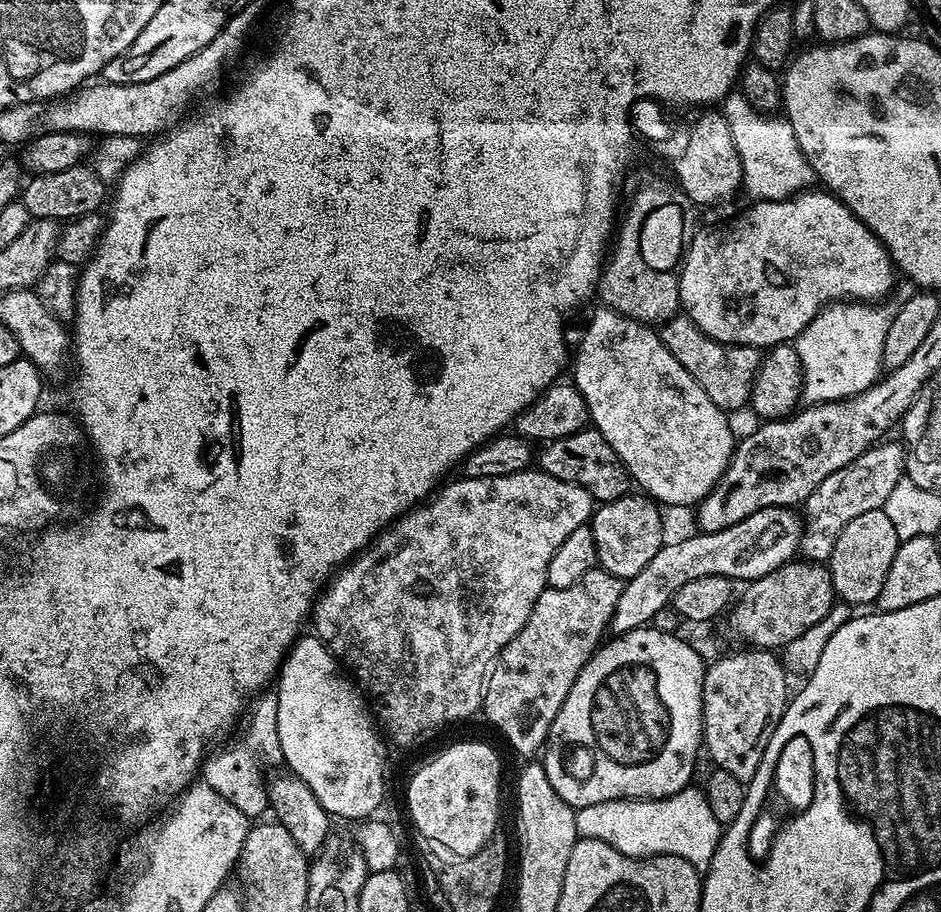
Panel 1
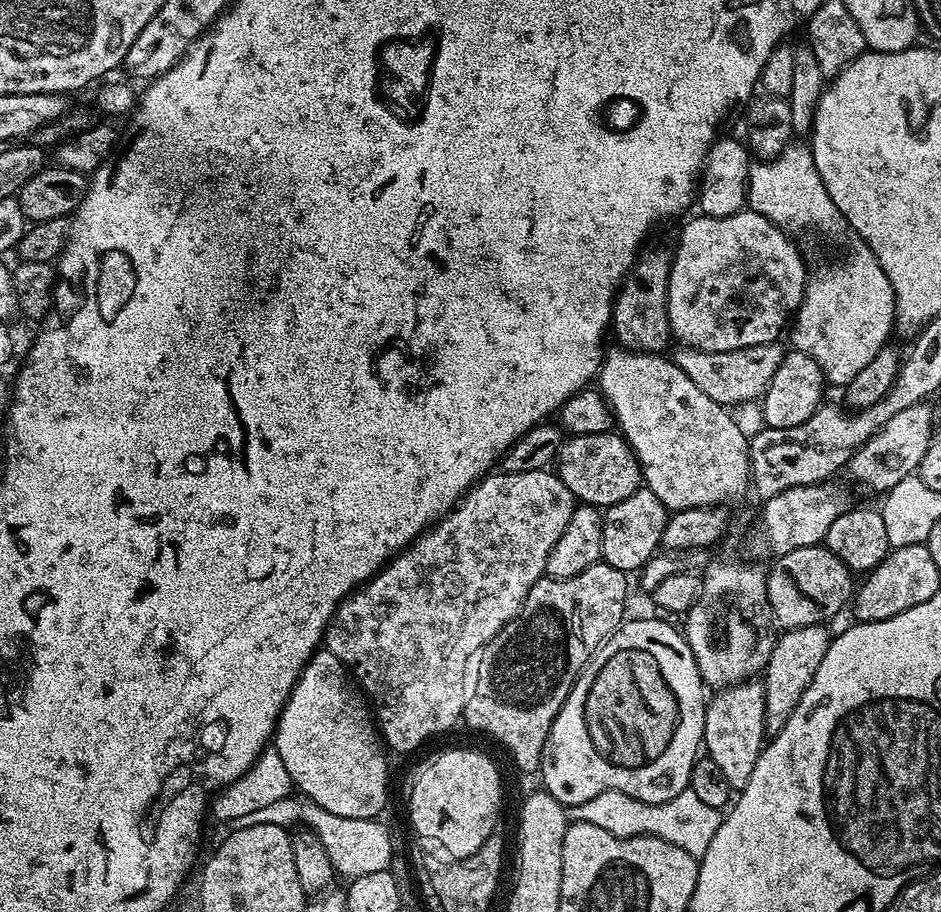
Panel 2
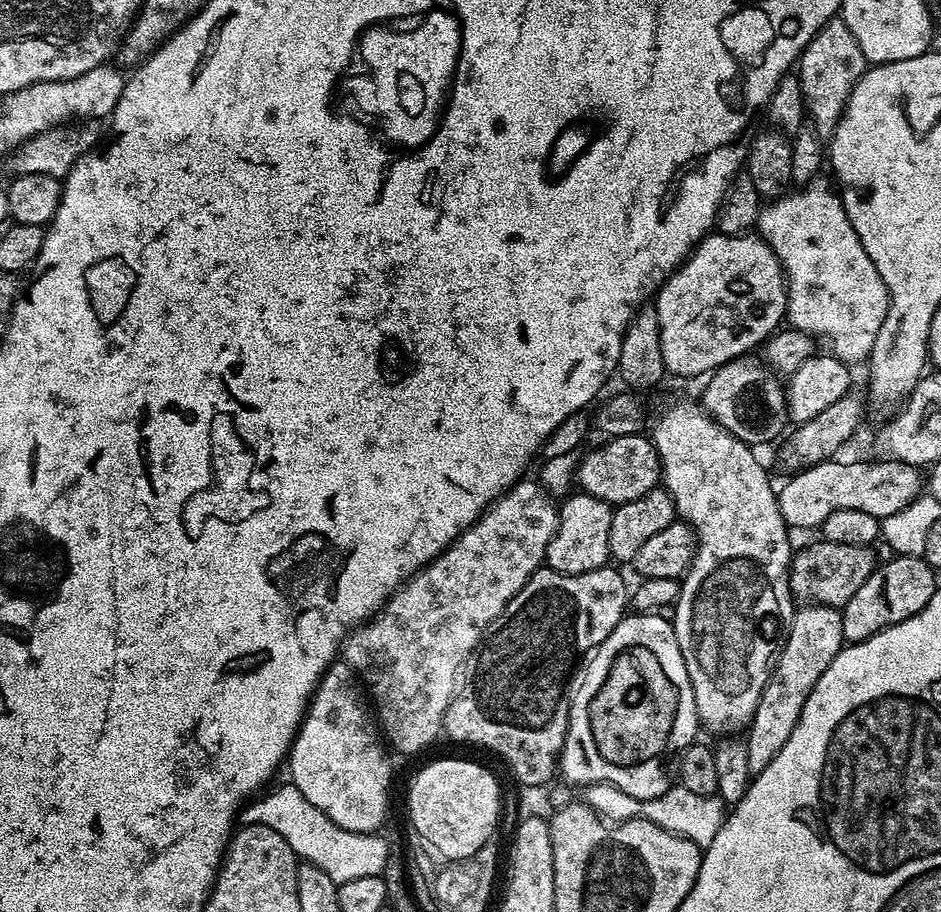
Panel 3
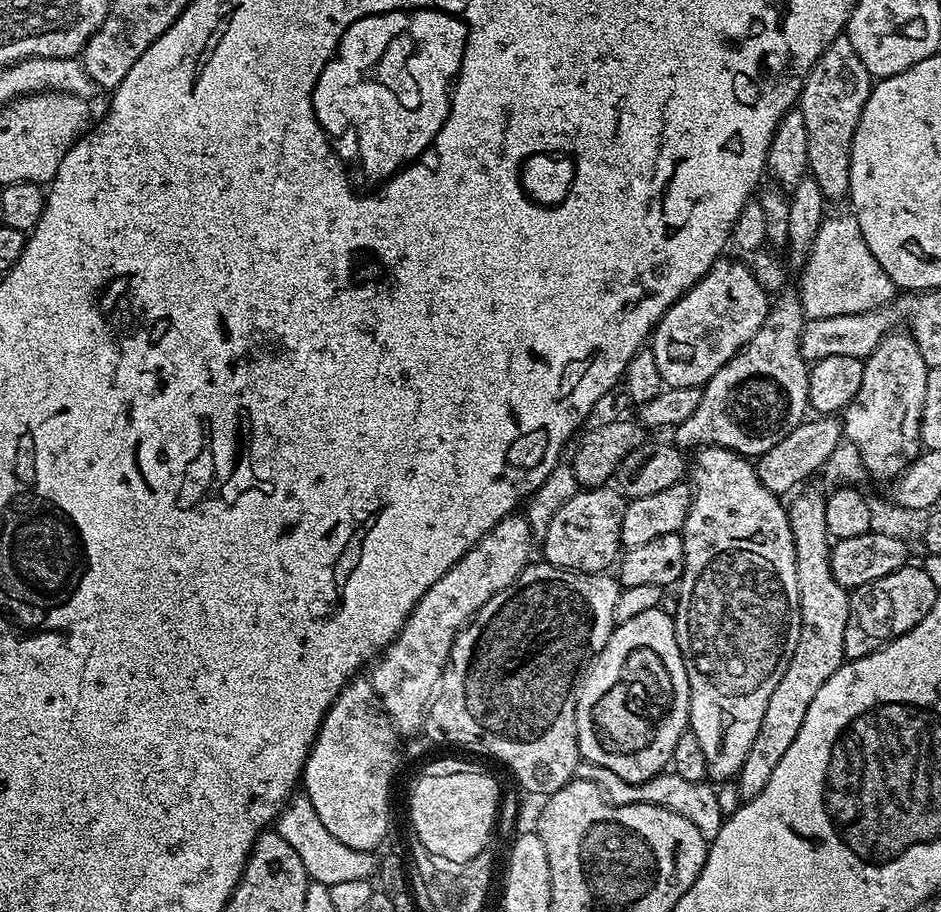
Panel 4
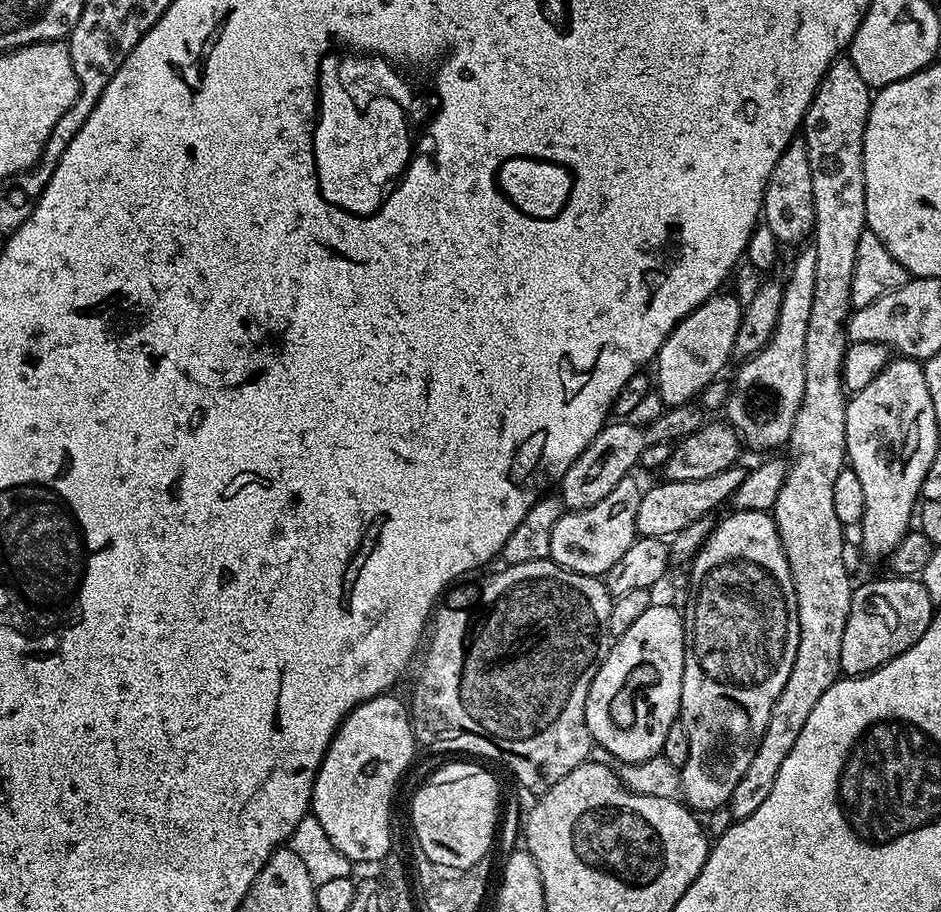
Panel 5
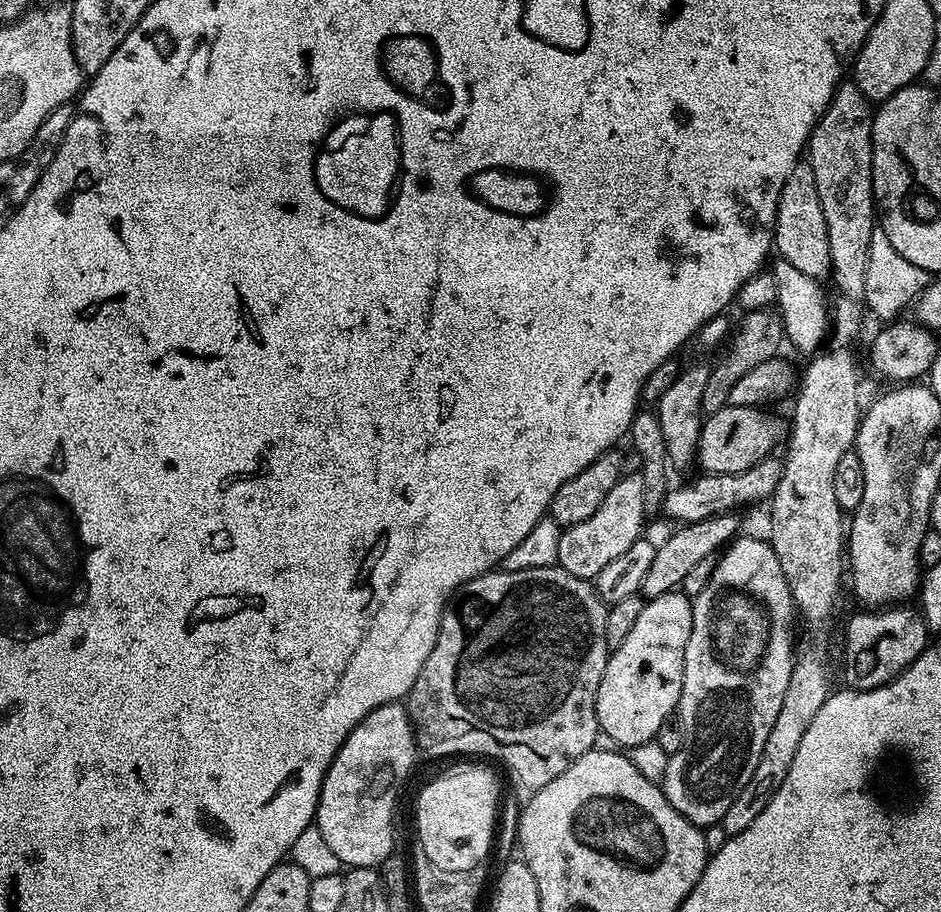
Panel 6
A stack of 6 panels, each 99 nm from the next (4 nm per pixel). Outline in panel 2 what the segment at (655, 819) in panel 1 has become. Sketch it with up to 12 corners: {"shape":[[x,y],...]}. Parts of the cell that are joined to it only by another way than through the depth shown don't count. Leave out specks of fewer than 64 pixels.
{"shape":[[692,787],[647,804],[603,792],[575,822],[615,836],[657,836],[694,857],[710,850],[721,809]]}

